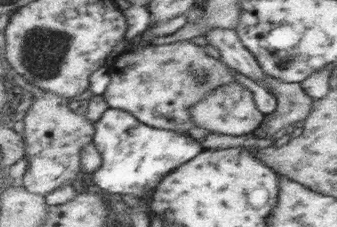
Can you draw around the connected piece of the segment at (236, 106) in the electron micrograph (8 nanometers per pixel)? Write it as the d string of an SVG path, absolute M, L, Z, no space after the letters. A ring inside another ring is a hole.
M239 83L219 87L213 95L209 95L207 99L203 99L199 105L193 107L190 114L198 127L208 129L212 133L230 136L255 134L256 129L265 121L265 114L261 113L253 103L253 93Z

